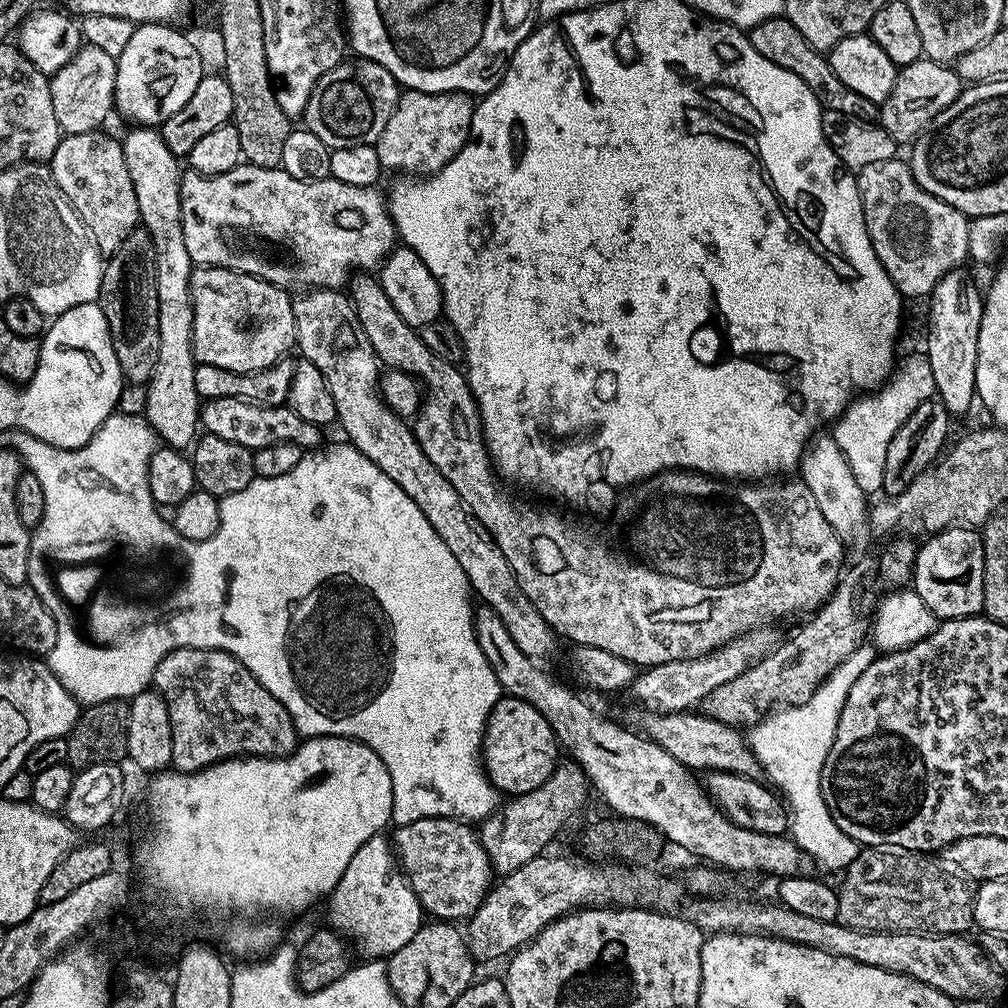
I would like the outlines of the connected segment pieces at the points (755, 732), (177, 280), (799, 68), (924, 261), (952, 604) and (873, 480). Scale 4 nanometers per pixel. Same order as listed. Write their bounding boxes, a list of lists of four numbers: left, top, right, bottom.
[[746,643,878,873],[122,126,202,450],[747,16,878,120],[856,158,969,297],[911,526,984,620],[831,351,936,494]]

